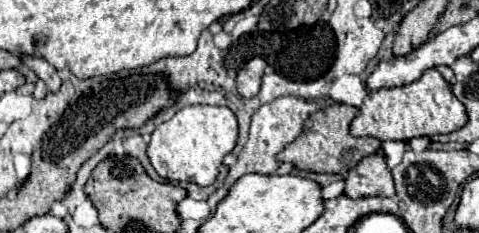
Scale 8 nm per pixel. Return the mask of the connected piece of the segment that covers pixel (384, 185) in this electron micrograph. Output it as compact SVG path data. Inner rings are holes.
M374 152L362 158L346 176L344 192L350 198L362 196L394 196L392 174L386 166L384 154Z

